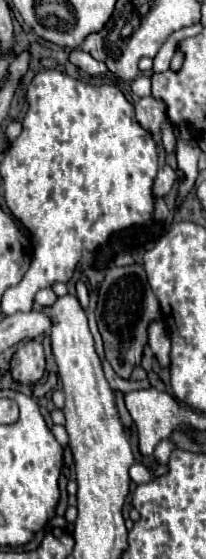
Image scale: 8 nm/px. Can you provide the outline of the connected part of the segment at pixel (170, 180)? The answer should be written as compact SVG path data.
M166 164L164 168L158 170L158 176L156 176L156 180L154 180L154 194L156 194L156 196L168 194L170 188L174 186L174 182L176 182L176 172Z

